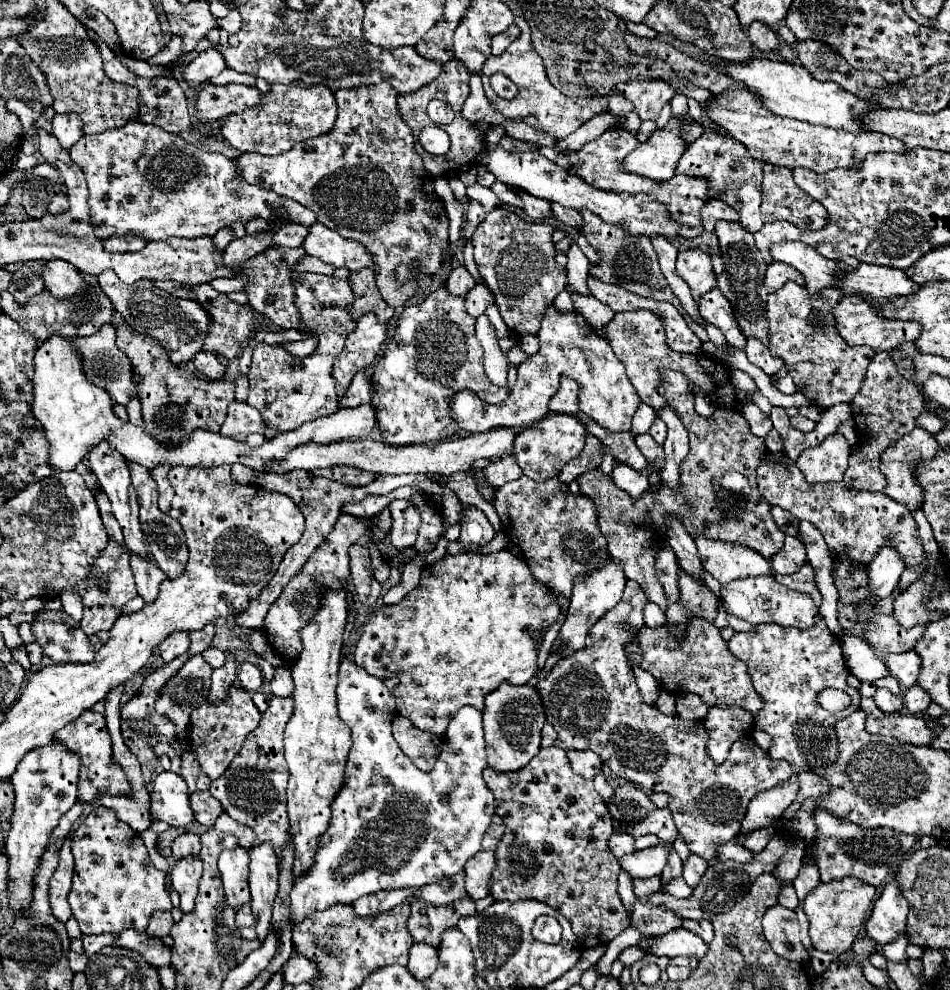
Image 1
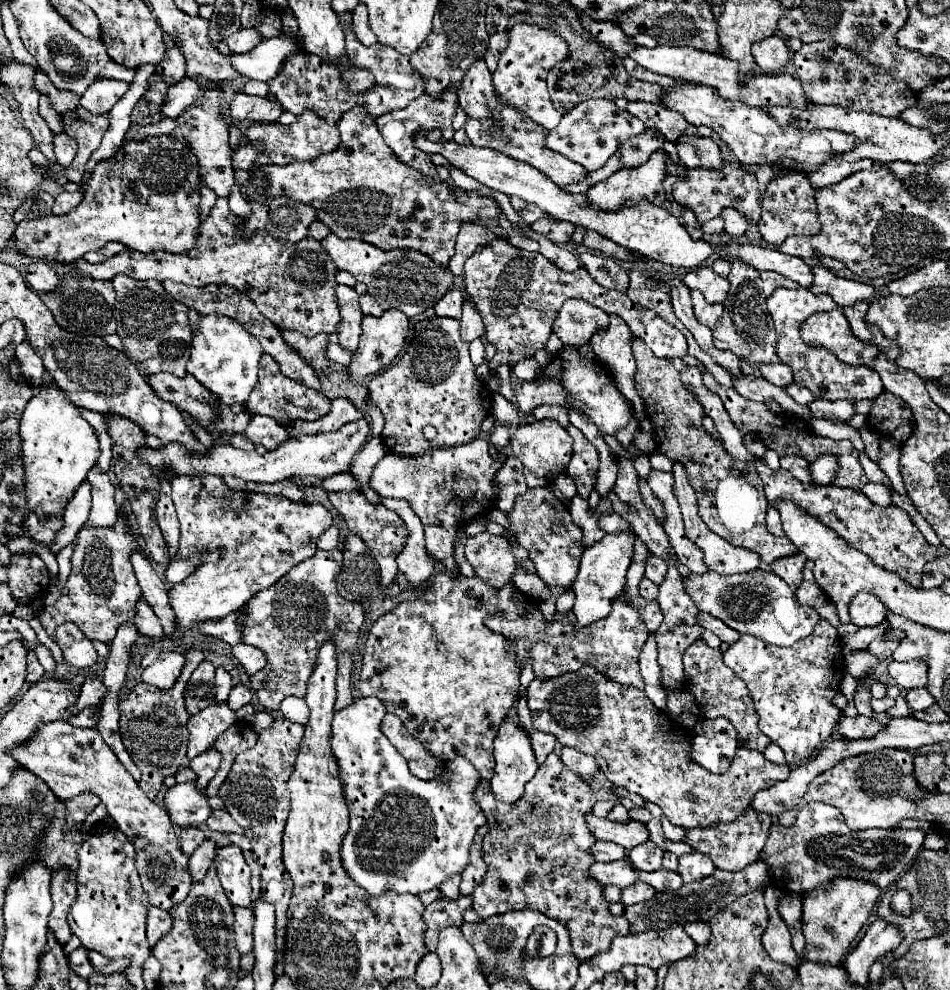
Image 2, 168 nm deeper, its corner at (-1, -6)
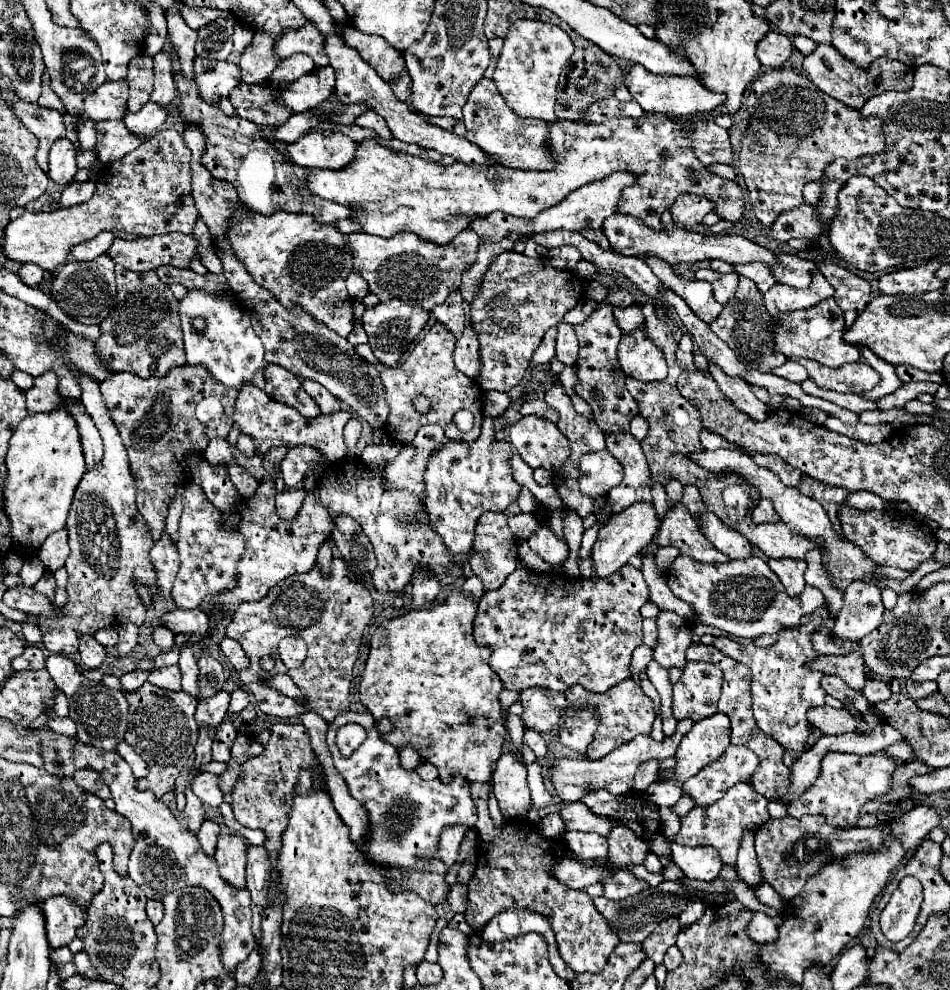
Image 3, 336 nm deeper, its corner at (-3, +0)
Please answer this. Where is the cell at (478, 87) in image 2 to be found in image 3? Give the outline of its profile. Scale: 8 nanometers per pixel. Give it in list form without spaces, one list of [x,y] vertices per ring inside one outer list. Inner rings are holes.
[[[482,78],[476,84],[462,112],[468,130],[466,140],[476,144],[482,152],[486,152],[492,164],[502,164],[506,168],[520,168],[520,170],[548,170],[556,164],[552,158],[552,150],[546,144],[548,122],[540,122],[534,118],[520,118],[512,114],[504,98],[500,98],[496,84],[492,80]]]

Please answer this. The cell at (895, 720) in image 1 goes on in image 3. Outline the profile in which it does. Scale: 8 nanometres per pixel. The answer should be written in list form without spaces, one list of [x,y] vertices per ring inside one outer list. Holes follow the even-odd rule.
[[[820,706],[808,710],[808,724],[820,730],[822,734],[844,734],[854,732],[860,724],[860,718],[852,716],[846,708],[834,710],[830,706]]]

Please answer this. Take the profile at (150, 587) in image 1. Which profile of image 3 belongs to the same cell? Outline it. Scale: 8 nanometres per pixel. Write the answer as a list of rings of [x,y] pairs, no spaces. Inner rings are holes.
[[[156,626],[156,628],[154,628],[154,634],[152,634],[152,640],[154,640],[160,648],[170,650],[170,648],[174,646],[174,632],[168,630],[168,628],[164,628],[164,626]]]

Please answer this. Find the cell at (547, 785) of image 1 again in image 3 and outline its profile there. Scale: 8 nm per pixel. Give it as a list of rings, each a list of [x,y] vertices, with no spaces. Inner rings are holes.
[[[472,784],[472,800],[476,804],[476,832],[480,840],[480,850],[476,850],[476,872],[468,884],[468,906],[464,912],[466,922],[474,932],[480,932],[492,916],[510,910],[510,908],[526,908],[548,918],[562,960],[576,972],[592,972],[598,974],[612,950],[620,944],[608,924],[600,916],[600,912],[592,906],[592,900],[584,896],[582,890],[568,890],[560,886],[550,874],[548,868],[566,858],[564,840],[548,840],[540,834],[536,824],[528,820],[508,820],[502,828],[496,828],[490,812],[488,812],[488,792],[490,784]]]

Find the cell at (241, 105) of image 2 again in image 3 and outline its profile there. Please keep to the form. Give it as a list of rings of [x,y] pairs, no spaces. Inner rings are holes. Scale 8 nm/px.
[[[332,66],[322,68],[320,76],[312,72],[304,74],[300,80],[288,84],[288,88],[282,90],[282,100],[294,112],[306,112],[322,104],[334,92],[334,80],[336,72]]]

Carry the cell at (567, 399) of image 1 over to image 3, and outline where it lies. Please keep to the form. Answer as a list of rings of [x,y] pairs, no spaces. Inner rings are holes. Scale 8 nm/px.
[[[538,398],[538,400],[528,400],[528,402],[524,402],[522,404],[522,408],[520,408],[520,414],[522,416],[528,416],[528,414],[534,414],[534,416],[540,416],[540,418],[546,418],[546,420],[550,420],[550,422],[556,422],[558,420],[558,416],[556,416],[556,412],[542,400],[542,398]]]

